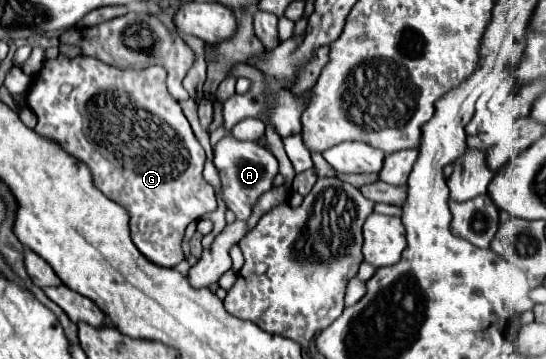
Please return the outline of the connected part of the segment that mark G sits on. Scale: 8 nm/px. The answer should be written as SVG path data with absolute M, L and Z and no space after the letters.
M59 55L41 65L25 99L29 109L37 115L35 133L55 141L63 151L69 151L71 157L85 163L91 171L93 185L103 191L105 197L127 209L135 247L149 261L161 267L175 267L183 261L181 239L187 225L215 211L217 201L213 187L201 175L205 151L195 139L179 103L169 95L167 87L163 89L163 97L157 97L159 87L139 89L137 75L139 71L135 69L119 69L85 55L73 59Z

